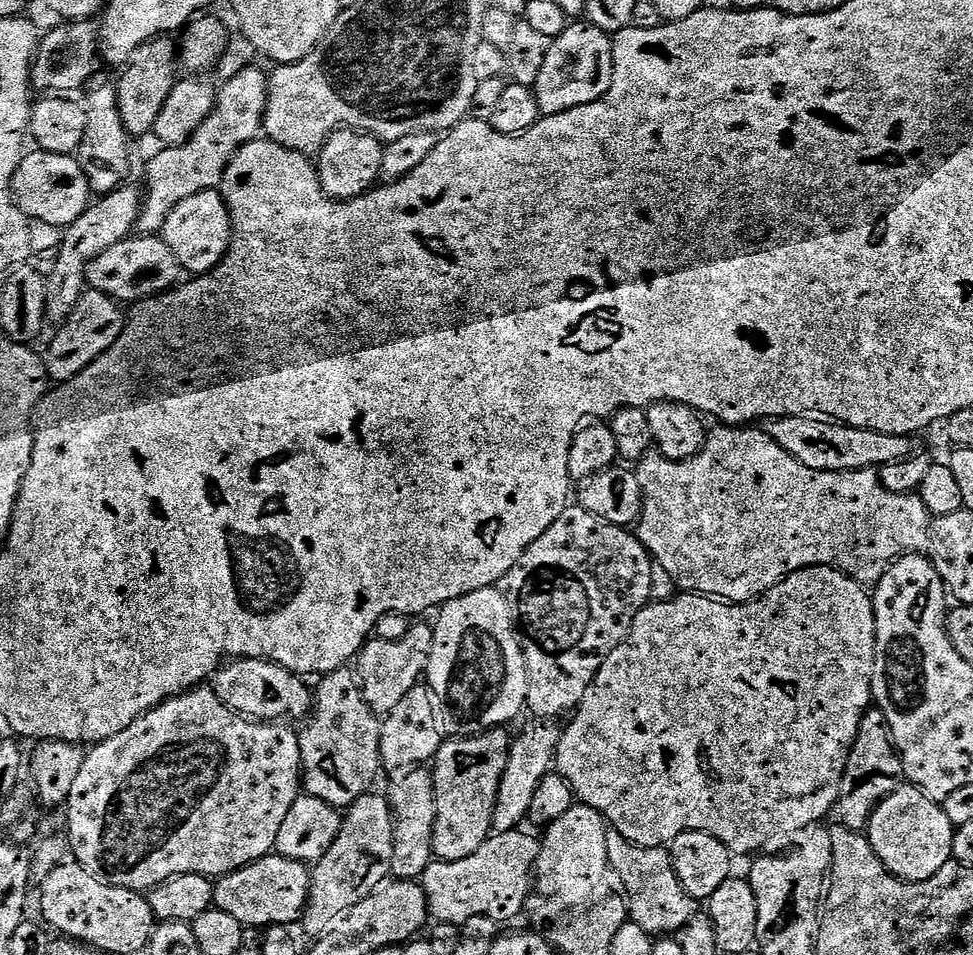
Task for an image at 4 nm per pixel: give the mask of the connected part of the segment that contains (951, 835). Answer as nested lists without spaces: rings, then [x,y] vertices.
[[[902,786],[875,807],[866,829],[866,836],[867,843],[884,863],[884,871],[894,873],[899,880],[907,880],[909,884],[927,884],[935,881],[935,876],[948,863],[953,863],[952,847],[956,841],[956,829],[957,825],[952,823],[947,811],[937,801],[931,800],[921,788]]]

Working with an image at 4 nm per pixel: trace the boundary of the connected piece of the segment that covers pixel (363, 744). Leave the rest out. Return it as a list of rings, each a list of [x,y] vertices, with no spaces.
[[[348,670],[330,672],[319,681],[320,689],[314,692],[314,711],[310,720],[313,724],[302,732],[302,784],[307,795],[322,798],[322,802],[331,804],[337,810],[347,810],[358,798],[369,795],[376,775],[382,771],[380,758],[380,734],[382,731],[381,717],[376,717],[374,709],[368,705],[366,697],[360,693],[354,677]]]

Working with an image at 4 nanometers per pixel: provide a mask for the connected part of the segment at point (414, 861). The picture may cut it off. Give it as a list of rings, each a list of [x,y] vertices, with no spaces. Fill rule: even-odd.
[[[412,770],[393,792],[390,803],[396,826],[396,849],[392,858],[393,873],[400,880],[415,881],[423,877],[428,865],[433,863],[432,835],[436,829],[436,782],[431,771]]]

